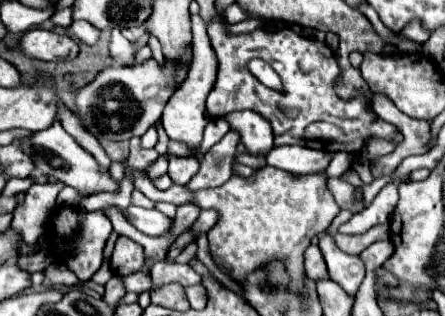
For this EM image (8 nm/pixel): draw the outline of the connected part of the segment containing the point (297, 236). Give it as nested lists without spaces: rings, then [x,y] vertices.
[[[264,166],[256,172],[252,182],[240,176],[232,176],[220,188],[198,192],[190,192],[186,186],[172,186],[166,192],[160,192],[158,188],[154,188],[146,172],[134,170],[132,176],[134,186],[142,190],[150,200],[164,200],[174,206],[194,202],[204,210],[218,210],[220,220],[208,232],[210,252],[218,268],[224,274],[228,274],[230,268],[230,274],[236,280],[242,280],[246,274],[258,270],[268,260],[280,258],[286,264],[294,290],[302,290],[302,282],[306,280],[306,274],[302,270],[302,250],[306,250],[314,234],[326,230],[340,212],[334,196],[326,186],[326,172],[296,176],[272,166]]]

